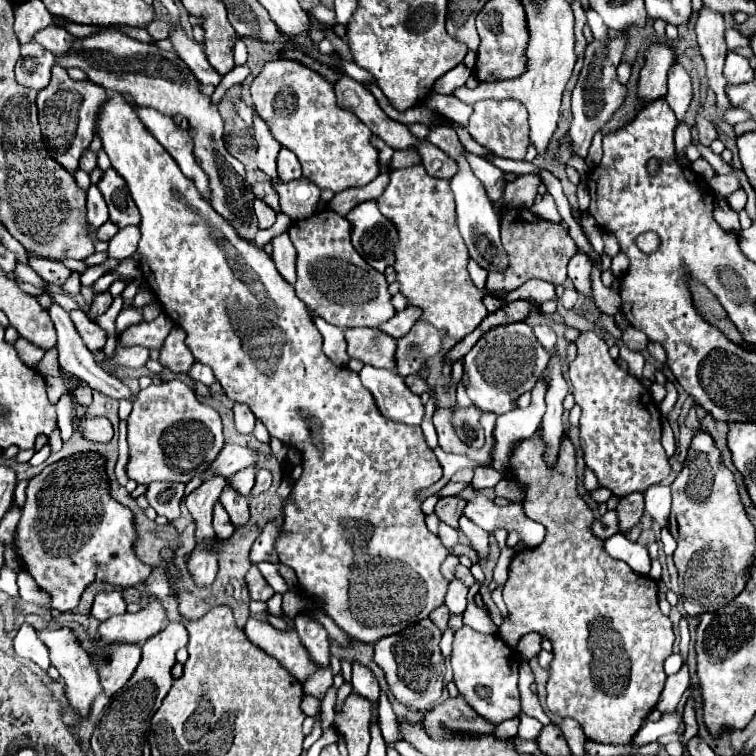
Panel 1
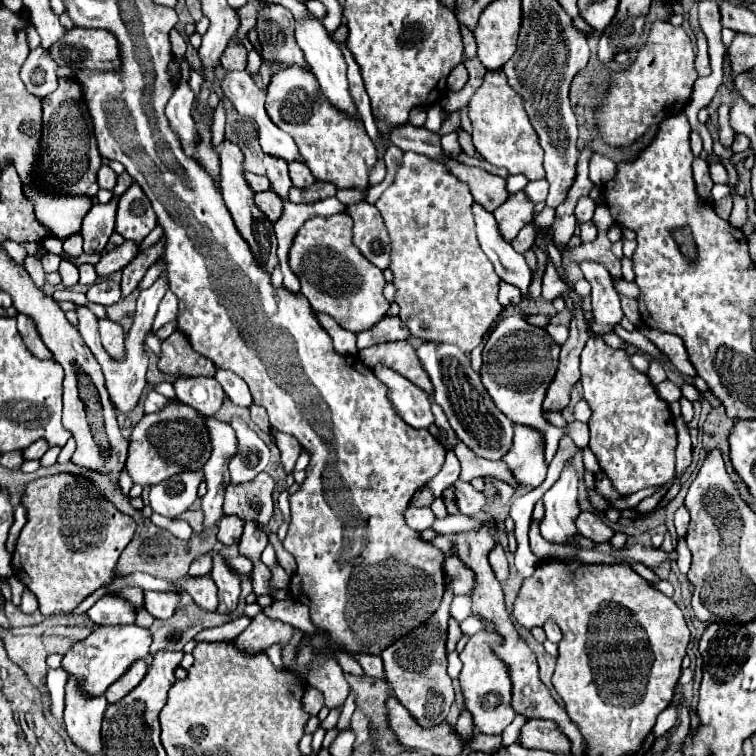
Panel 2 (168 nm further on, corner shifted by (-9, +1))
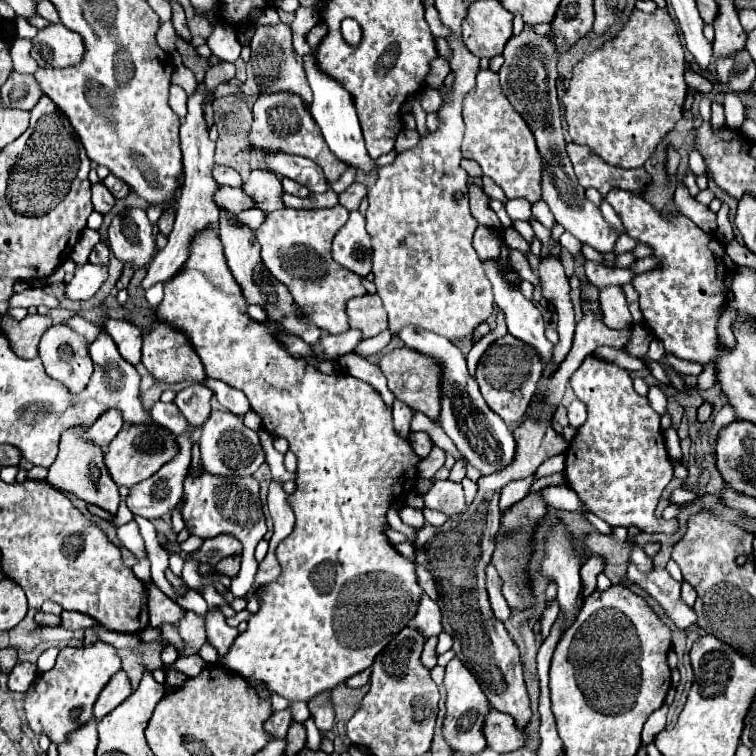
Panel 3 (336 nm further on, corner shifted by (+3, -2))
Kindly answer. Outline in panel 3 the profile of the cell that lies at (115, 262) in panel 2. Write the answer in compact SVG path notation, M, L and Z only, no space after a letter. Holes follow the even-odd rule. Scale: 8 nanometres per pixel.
M86 263L84 267L76 269L72 281L66 283L66 289L64 289L66 299L72 299L72 301L90 299L106 281L106 277L108 277L108 271L104 267Z

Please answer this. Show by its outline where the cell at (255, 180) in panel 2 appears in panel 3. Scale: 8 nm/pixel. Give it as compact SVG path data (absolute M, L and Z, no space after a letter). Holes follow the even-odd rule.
M214 165L212 167L212 177L218 185L230 185L230 187L242 187L240 175L230 169L230 167L222 167L222 165Z

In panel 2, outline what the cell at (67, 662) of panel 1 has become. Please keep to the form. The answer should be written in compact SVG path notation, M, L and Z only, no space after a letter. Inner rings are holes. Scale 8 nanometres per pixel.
M68 678L64 726L72 742L88 754L98 754L102 750L100 726L102 726L106 706L108 702L104 696L84 698L84 694L76 690L76 682Z

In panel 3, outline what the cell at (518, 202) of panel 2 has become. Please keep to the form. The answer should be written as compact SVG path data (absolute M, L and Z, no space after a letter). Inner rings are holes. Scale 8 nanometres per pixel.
M478 227L474 233L474 249L480 257L480 261L490 261L500 255L500 243L502 235L490 227Z

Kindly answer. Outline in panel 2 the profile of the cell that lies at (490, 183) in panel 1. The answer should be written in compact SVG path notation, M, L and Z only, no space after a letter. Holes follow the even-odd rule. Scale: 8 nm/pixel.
M456 132L444 134L444 136L442 136L442 148L444 148L444 152L448 152L448 154L460 154L462 148L460 148L460 144L458 144L458 134L456 134Z

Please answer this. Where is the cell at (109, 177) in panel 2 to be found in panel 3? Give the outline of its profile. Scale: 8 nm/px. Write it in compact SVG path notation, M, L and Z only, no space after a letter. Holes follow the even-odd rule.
M96 183L92 185L92 203L94 203L94 211L106 215L112 207L114 207L114 197L112 193L102 185L102 183Z

